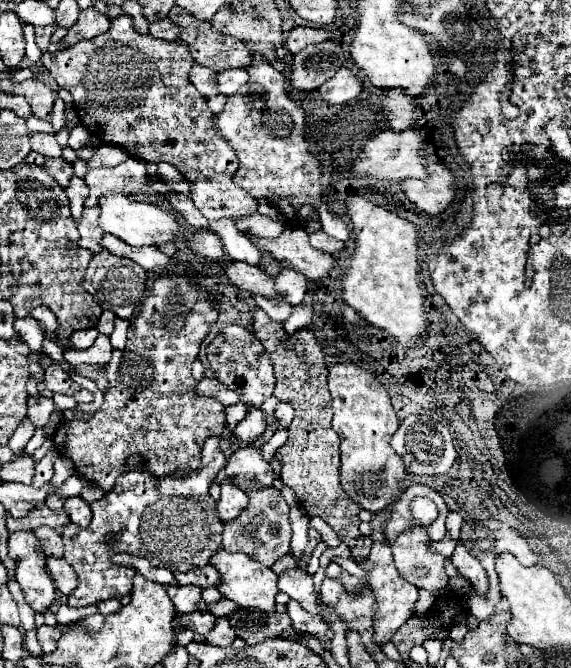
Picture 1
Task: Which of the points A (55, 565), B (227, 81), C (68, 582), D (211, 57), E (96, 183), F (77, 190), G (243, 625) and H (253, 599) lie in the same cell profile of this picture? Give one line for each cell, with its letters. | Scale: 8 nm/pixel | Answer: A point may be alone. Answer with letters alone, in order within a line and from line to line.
A C
B
D
E
F
G
H

